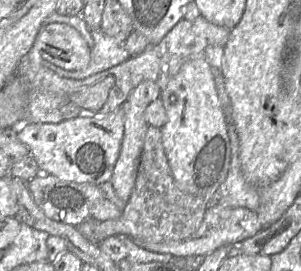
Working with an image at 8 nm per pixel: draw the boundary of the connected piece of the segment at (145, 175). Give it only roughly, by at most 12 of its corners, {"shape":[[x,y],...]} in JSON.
{"shape":[[148,125],[121,217],[93,241],[125,234],[171,242],[194,234],[208,204],[175,184],[160,128]]}

